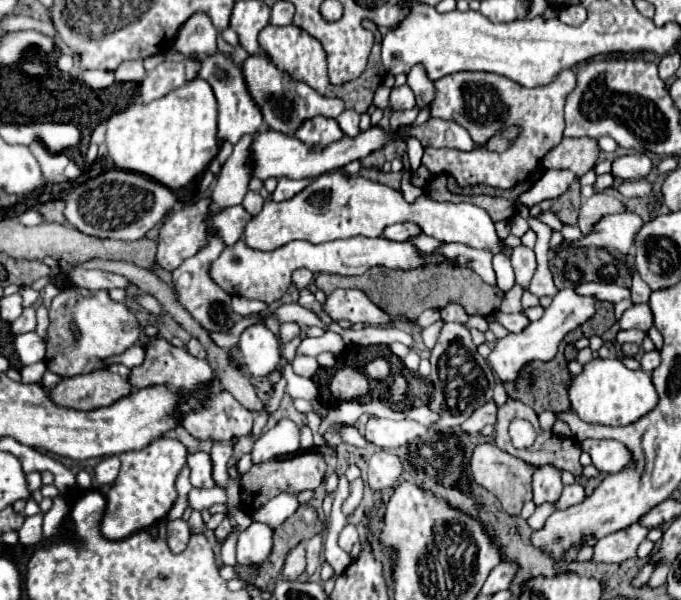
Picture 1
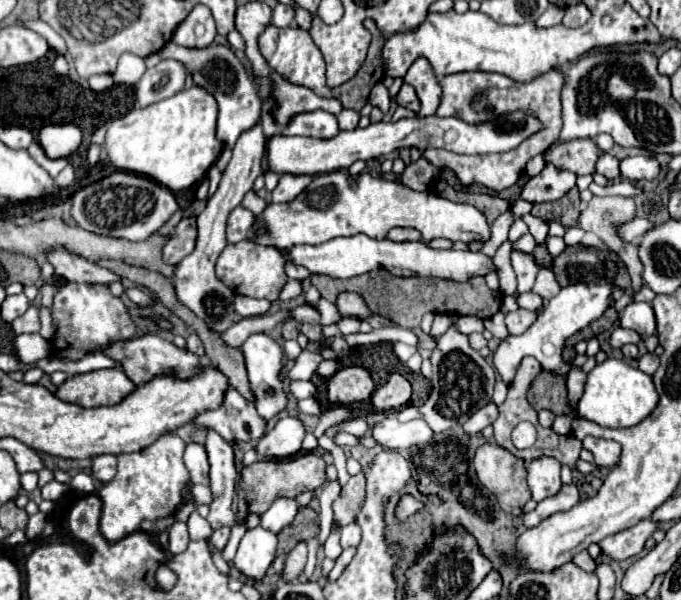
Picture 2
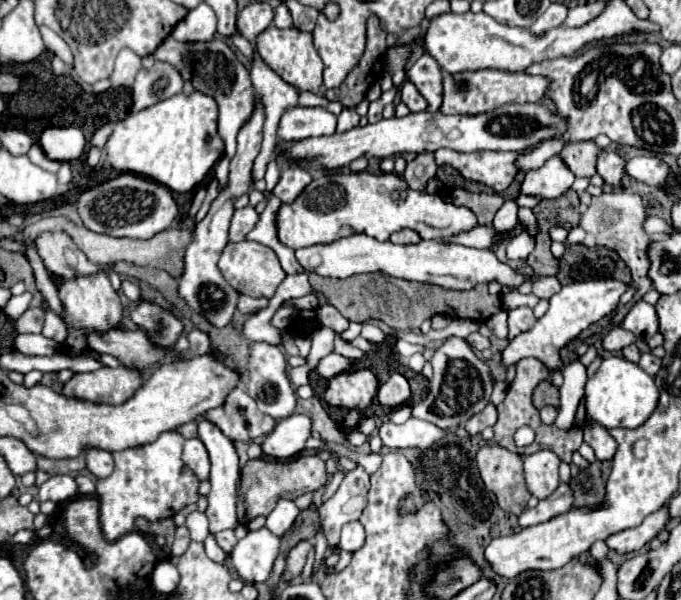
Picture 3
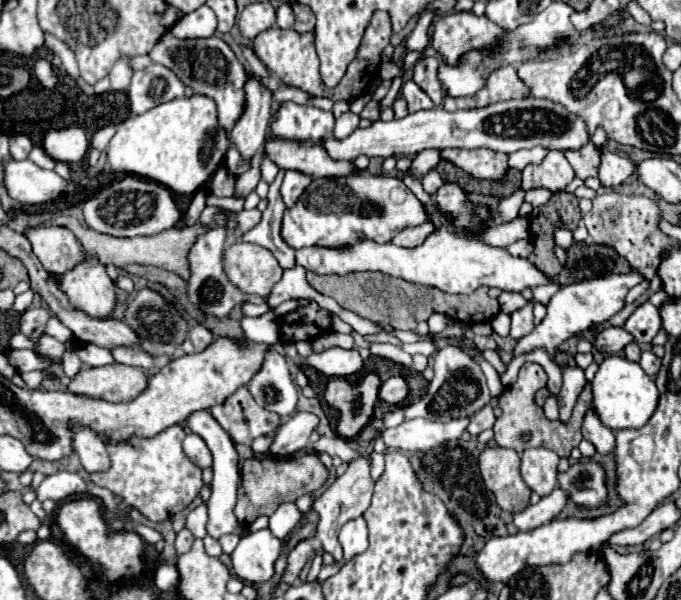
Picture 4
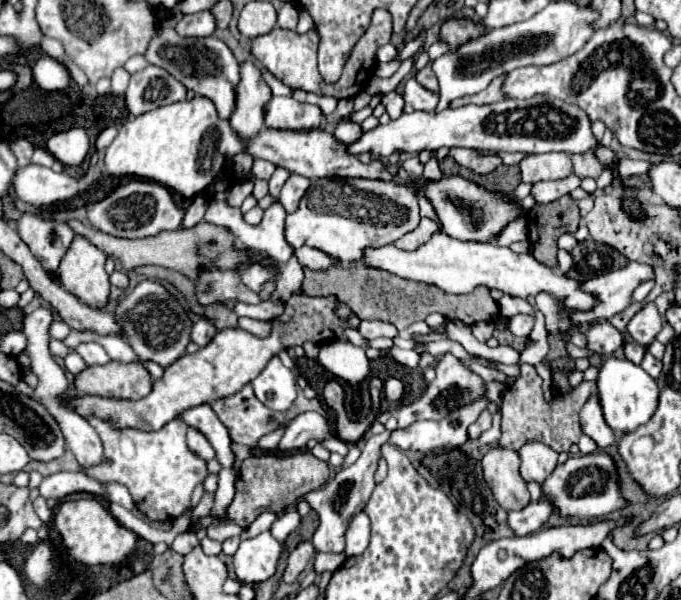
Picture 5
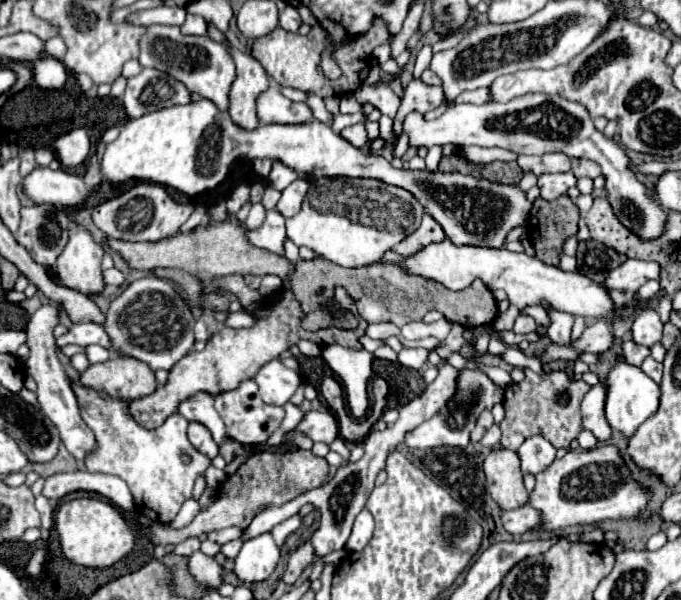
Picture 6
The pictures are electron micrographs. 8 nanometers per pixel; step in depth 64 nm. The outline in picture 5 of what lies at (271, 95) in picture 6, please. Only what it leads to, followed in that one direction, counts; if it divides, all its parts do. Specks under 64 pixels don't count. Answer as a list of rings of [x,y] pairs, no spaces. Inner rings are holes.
[[[272,96],[272,100],[266,104],[264,122],[272,130],[312,132],[324,128],[326,116],[318,106],[300,104],[294,98]]]

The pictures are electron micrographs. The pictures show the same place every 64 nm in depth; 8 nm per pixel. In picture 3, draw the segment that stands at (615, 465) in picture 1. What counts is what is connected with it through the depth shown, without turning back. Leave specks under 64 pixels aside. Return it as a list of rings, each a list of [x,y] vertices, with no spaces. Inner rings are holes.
[[[588,420],[588,424],[584,426],[584,442],[596,452],[596,458],[600,462],[612,460],[618,450],[618,444],[612,436],[608,436],[608,430],[592,420]]]

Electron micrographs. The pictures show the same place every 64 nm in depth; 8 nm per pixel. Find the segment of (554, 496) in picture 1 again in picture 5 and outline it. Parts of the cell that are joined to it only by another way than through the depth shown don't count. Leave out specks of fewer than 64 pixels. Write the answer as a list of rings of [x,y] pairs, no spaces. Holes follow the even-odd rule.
[[[526,444],[518,450],[518,454],[522,460],[520,472],[526,482],[544,484],[558,466],[558,454],[552,452],[552,448],[548,448],[546,444]]]

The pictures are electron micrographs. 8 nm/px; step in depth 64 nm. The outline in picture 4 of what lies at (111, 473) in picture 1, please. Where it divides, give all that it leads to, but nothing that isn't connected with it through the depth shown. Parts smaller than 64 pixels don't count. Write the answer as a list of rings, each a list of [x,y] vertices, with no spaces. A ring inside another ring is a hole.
[[[74,428],[74,450],[84,470],[108,470],[110,456],[104,442],[88,428]]]

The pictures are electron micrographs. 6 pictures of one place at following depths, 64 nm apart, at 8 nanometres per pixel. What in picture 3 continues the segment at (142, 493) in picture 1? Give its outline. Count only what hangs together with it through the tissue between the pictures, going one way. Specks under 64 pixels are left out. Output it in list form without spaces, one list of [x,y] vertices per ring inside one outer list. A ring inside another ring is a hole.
[[[162,432],[156,442],[114,452],[114,472],[96,482],[96,494],[100,498],[100,524],[106,540],[118,540],[132,532],[136,518],[150,522],[170,518],[186,504],[198,500],[198,480],[192,470],[182,462],[184,438],[178,432]]]

